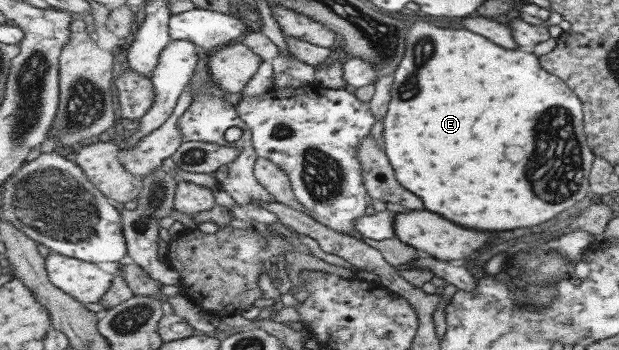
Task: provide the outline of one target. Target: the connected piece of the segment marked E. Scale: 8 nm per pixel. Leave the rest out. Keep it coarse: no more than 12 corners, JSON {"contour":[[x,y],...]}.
{"contour":[[410,23],[383,121],[466,229],[590,199],[580,98],[534,54]]}

